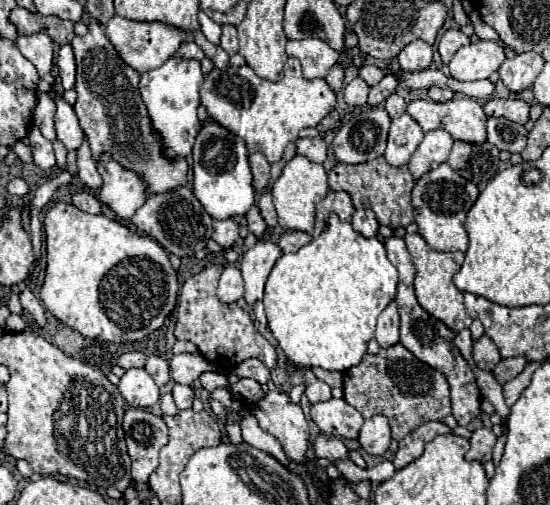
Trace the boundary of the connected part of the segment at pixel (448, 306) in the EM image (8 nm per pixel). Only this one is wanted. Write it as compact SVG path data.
M419 233L415 235L405 235L405 243L407 243L407 251L413 257L415 269L417 269L417 277L415 277L415 295L419 305L433 315L435 319L443 321L453 333L459 333L467 327L471 327L471 317L467 315L467 309L463 305L463 293L453 285L453 275L461 269L465 255L463 253L441 253L441 251L433 251Z

